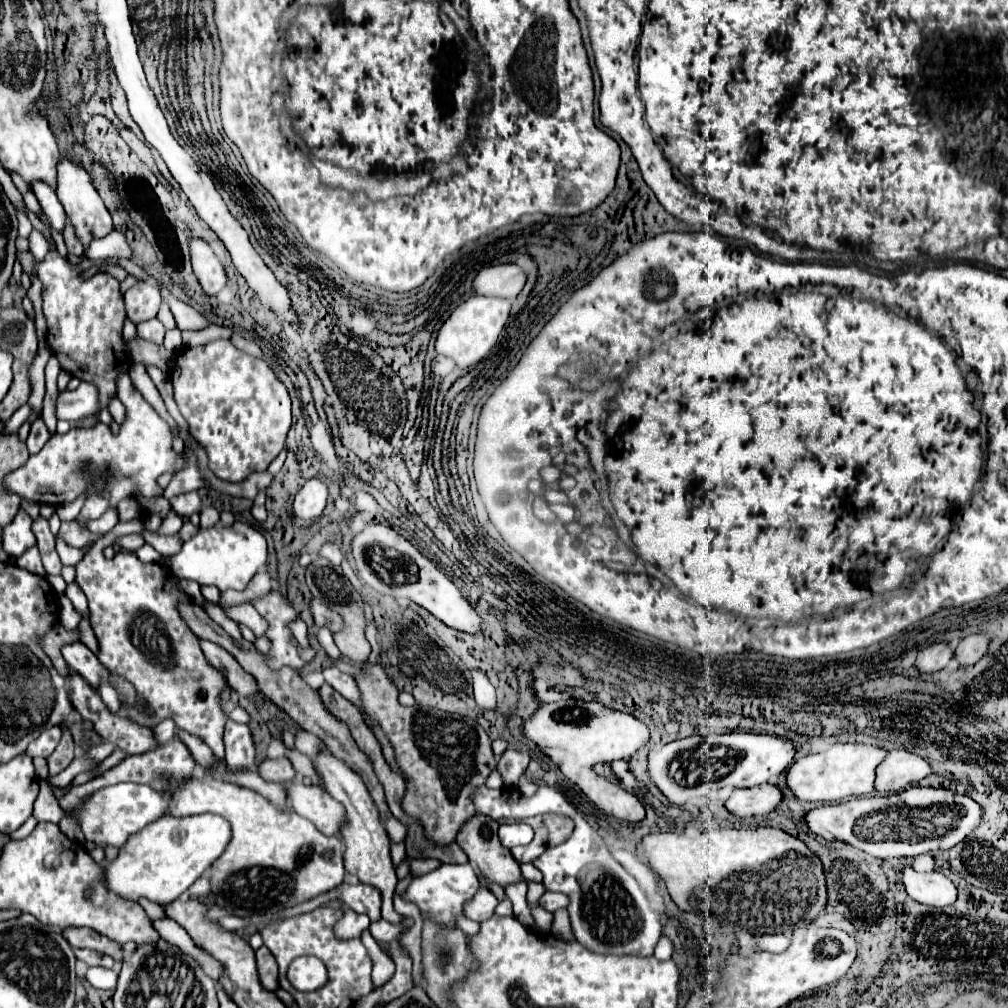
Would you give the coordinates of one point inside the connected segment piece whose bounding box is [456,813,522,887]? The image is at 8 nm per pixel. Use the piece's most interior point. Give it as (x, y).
(478, 837)

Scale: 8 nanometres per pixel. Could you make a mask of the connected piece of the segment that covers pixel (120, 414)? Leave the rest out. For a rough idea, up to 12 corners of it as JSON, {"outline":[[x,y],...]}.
{"outline":[[112,397],[108,411],[116,423],[124,421],[124,405]]}

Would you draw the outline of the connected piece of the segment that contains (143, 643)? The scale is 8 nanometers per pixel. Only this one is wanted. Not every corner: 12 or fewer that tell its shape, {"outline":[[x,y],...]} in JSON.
{"outline":[[103,550],[76,565],[98,661],[128,681],[154,729],[200,737],[224,759],[216,673],[180,621],[172,571]]}

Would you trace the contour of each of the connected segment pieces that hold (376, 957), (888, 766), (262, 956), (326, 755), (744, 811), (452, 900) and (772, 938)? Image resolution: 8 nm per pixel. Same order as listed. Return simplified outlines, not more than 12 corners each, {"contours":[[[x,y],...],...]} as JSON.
{"contours":[[[368,929],[362,943],[372,957],[374,987],[394,975],[394,961],[378,947]],[[894,749],[878,769],[876,791],[896,793],[926,779],[932,767]],[[266,947],[256,951],[258,975],[268,991],[276,991],[278,965]],[[326,745],[314,757],[324,791],[346,817],[348,873],[382,893],[382,919],[398,877],[390,841],[362,777]],[[776,783],[736,789],[726,807],[738,817],[774,811],[784,793]],[[470,863],[414,877],[402,899],[456,929],[480,889]],[[782,934],[756,936],[758,948],[785,951],[790,939]]]}

